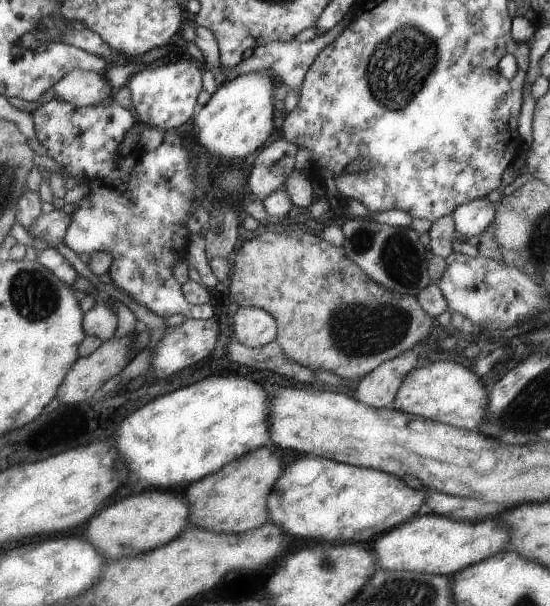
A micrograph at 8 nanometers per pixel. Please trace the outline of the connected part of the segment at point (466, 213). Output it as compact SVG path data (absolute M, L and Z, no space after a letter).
M476 198L457 205L450 213L455 231L467 238L479 235L488 225L493 223L496 208L485 198Z

